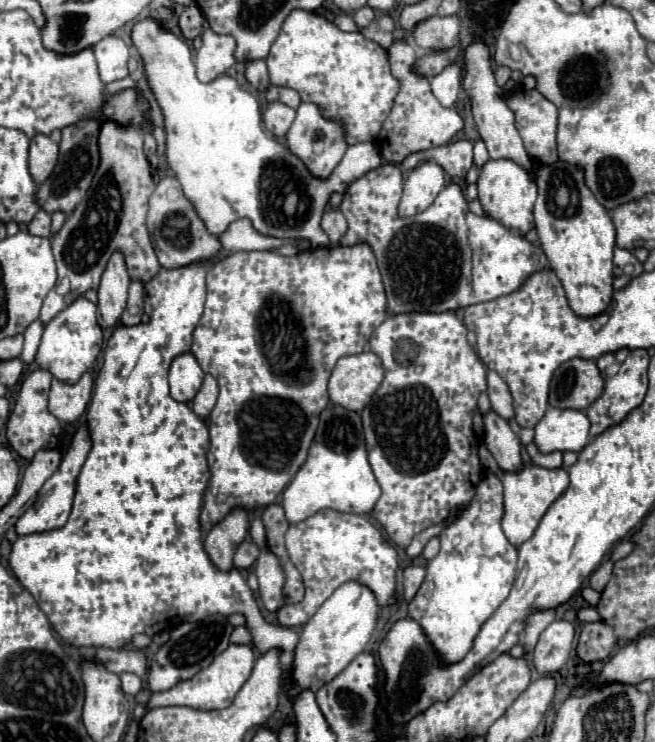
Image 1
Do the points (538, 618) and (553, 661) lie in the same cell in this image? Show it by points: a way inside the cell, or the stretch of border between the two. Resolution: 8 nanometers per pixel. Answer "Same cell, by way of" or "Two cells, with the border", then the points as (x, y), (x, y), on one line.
Two cells, with the border (529, 653), (536, 647), (538, 638), (547, 628), (547, 625), (556, 621), (559, 617)

